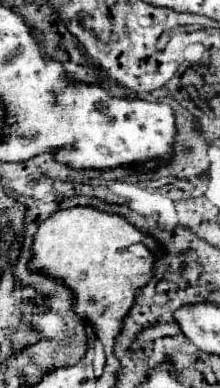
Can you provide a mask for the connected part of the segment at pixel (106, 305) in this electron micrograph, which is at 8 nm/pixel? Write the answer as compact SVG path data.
M72 207L56 211L46 219L32 243L30 269L34 273L62 279L72 289L72 311L86 317L94 325L120 323L134 303L136 289L146 285L152 277L154 255L136 257L128 251L128 241L150 239L134 229L124 217L102 213L94 207Z

